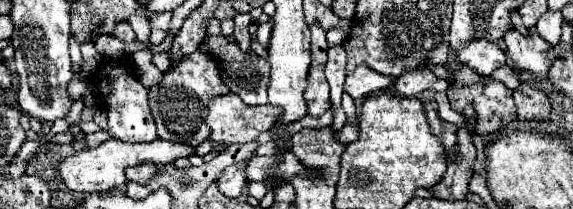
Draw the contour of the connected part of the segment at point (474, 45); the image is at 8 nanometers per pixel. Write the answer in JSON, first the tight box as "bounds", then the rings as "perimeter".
{"bounds":[457,38,505,76],"perimeter":[[[485,38],[467,44],[463,50],[457,52],[457,58],[461,64],[471,66],[479,76],[489,76],[493,70],[505,64],[503,50]]]}

